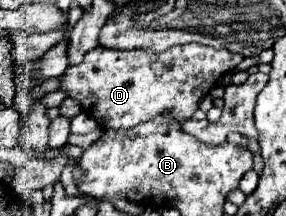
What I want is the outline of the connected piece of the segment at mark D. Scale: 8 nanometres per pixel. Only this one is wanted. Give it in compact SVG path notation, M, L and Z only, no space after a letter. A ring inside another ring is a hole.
M178 45L176 49L168 49L164 53L152 51L116 51L96 47L86 53L80 65L68 67L60 89L68 89L68 95L82 105L82 109L92 115L100 129L132 129L144 121L150 121L158 115L172 117L176 121L186 121L198 109L200 99L230 71L234 69L244 57L238 53L230 53L228 49L212 49L204 45Z

